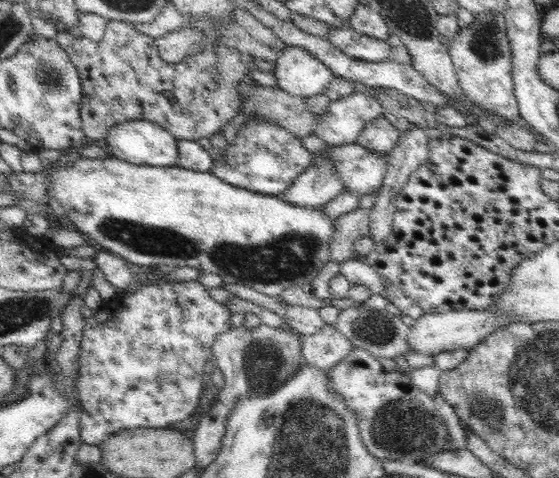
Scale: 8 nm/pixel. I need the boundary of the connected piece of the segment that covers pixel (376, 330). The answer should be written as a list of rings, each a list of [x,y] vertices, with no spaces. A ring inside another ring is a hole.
[[[350,307],[341,309],[337,320],[332,324],[355,349],[369,351],[377,358],[395,358],[408,351],[407,335],[408,327],[403,323],[401,317],[395,316],[385,309],[382,311],[363,307]]]

